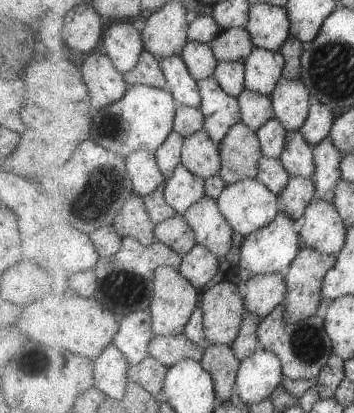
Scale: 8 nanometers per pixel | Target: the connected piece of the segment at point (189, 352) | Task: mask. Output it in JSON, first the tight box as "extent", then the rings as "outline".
{"extent":[149,333,205,367],"outline":[[[185,333],[170,337],[155,335],[155,338],[149,342],[150,356],[167,367],[175,366],[185,359],[201,362],[205,351],[205,348],[195,344]]]}

